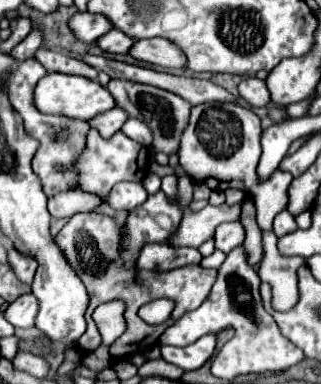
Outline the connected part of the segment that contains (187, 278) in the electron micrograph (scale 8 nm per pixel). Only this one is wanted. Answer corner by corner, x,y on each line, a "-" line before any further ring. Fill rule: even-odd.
89,212
89,214
75,214
65,226
63,230
57,234
55,242
61,246
61,250
65,252
67,260
71,262
71,266
77,270
79,278
83,280
87,294
89,294
89,308
85,313
87,328
85,334
79,338
77,346
85,352
95,350
101,344
101,336
95,322
93,322
92,314
94,310
103,304
103,302
111,302
111,300
121,300
125,302
125,324
127,330
113,342
111,346
111,356
113,360
119,358
127,358
129,354
141,352
147,346
155,344
159,340
159,336
163,334
163,330
167,326
171,326
171,322
177,322
185,312
195,310
201,306
201,302
207,298
207,294
211,292
211,286
215,282
217,270
213,268
203,268
203,266
185,266
179,270
171,270
167,274
151,274
151,272
143,272
139,268
133,270
123,270
121,260
119,260
119,240
121,240
121,226
117,226
109,216
99,214
99,212
-
157,298
169,298
175,302
175,308
171,312
171,318
165,320
163,324
147,324
137,316
137,310

